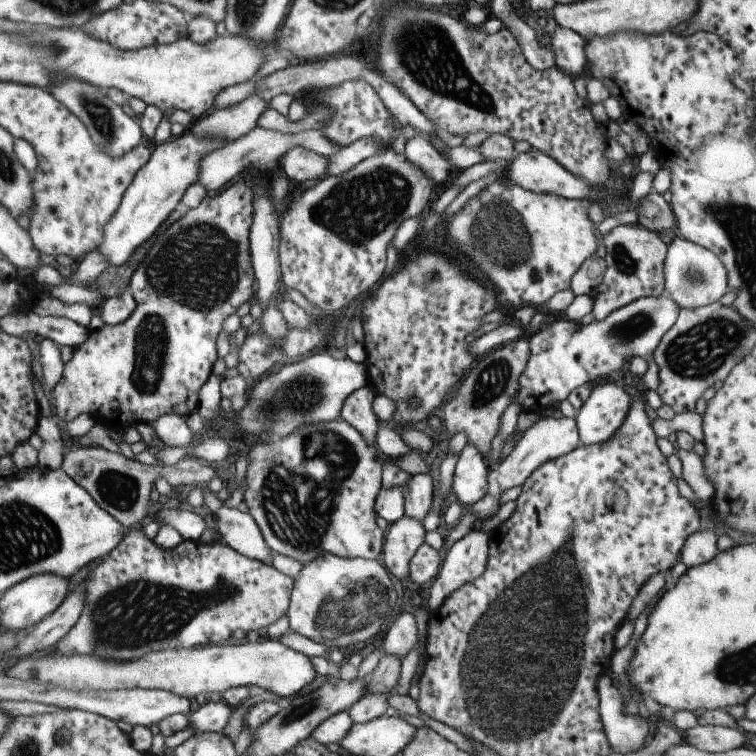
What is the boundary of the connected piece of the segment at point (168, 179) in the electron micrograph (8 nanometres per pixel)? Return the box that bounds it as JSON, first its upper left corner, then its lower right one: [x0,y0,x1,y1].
[96,131,229,266]

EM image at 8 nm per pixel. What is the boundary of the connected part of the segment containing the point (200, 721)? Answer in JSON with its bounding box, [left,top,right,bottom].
[187,700,231,736]

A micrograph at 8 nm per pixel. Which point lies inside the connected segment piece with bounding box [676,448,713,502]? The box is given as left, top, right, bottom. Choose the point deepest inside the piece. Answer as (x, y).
(692, 473)

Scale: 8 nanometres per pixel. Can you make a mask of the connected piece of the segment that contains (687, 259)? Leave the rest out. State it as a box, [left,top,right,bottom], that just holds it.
[662,234,729,311]

